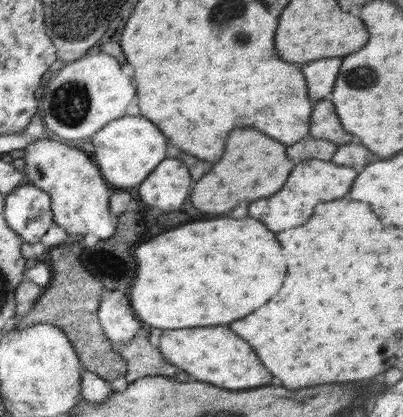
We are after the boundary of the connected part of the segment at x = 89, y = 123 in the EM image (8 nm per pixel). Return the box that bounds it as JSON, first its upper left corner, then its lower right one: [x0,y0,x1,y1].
[40,51,135,140]

